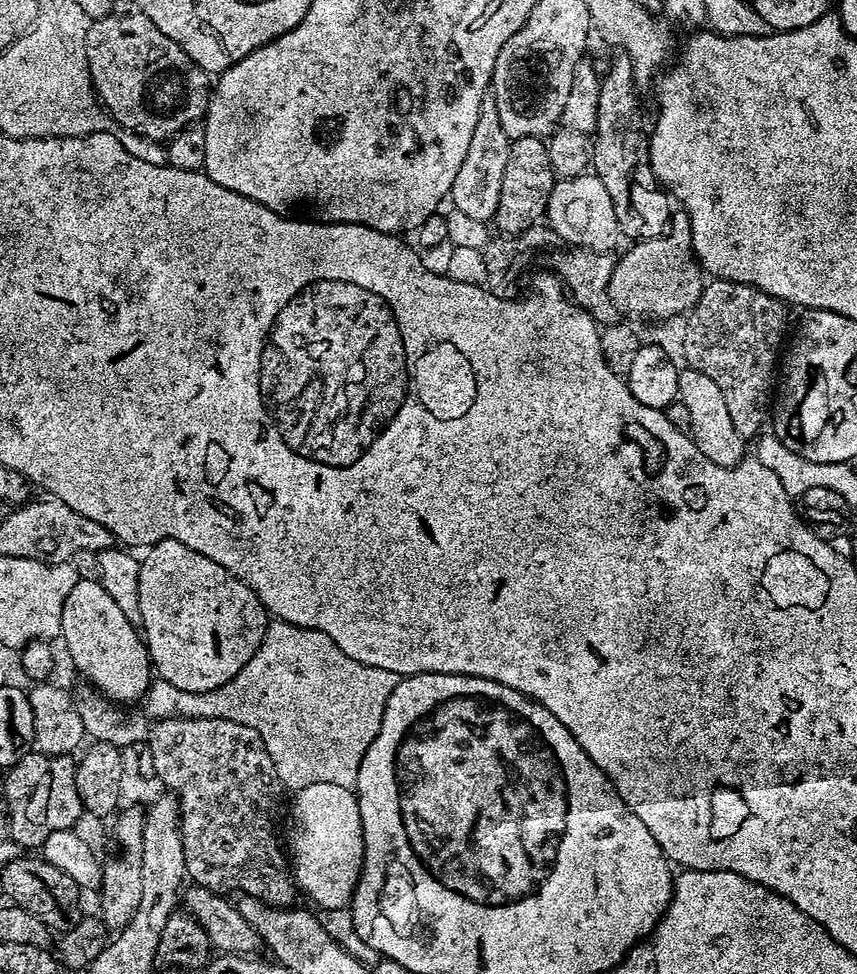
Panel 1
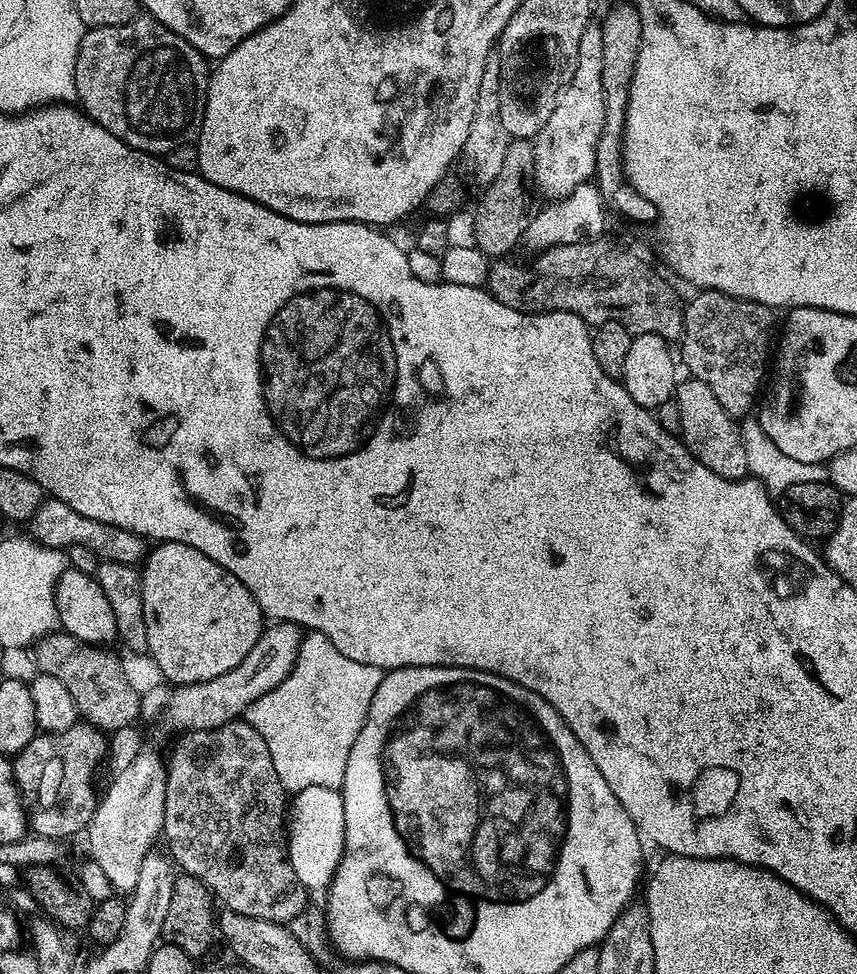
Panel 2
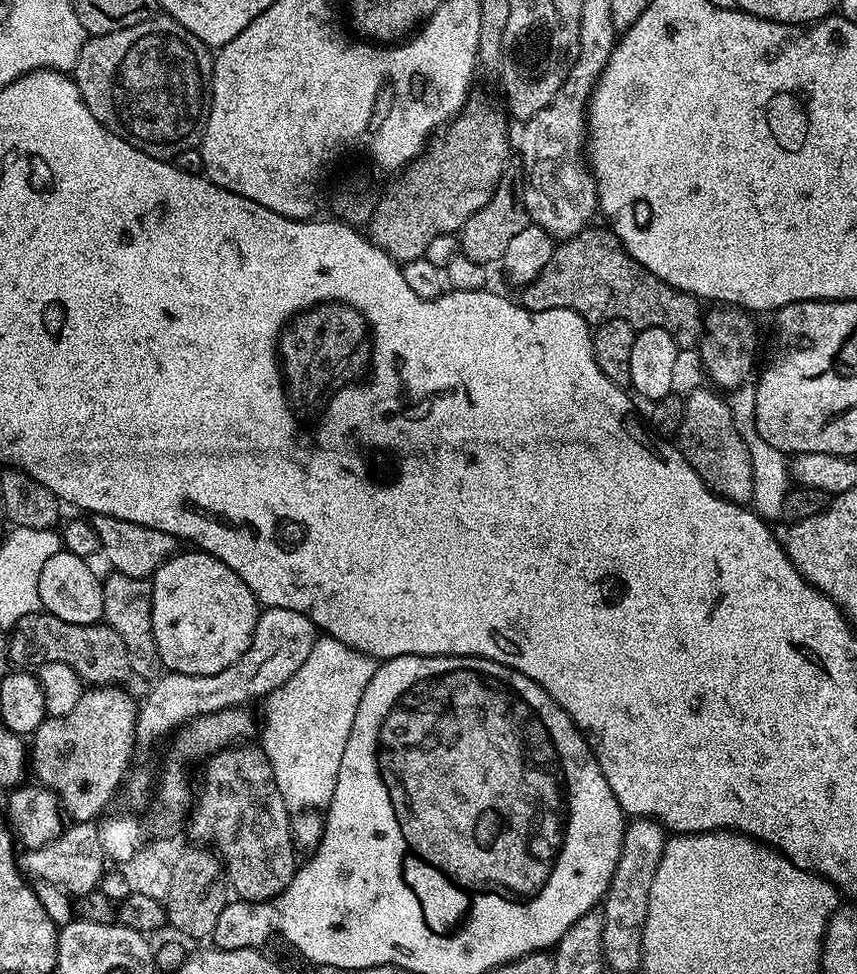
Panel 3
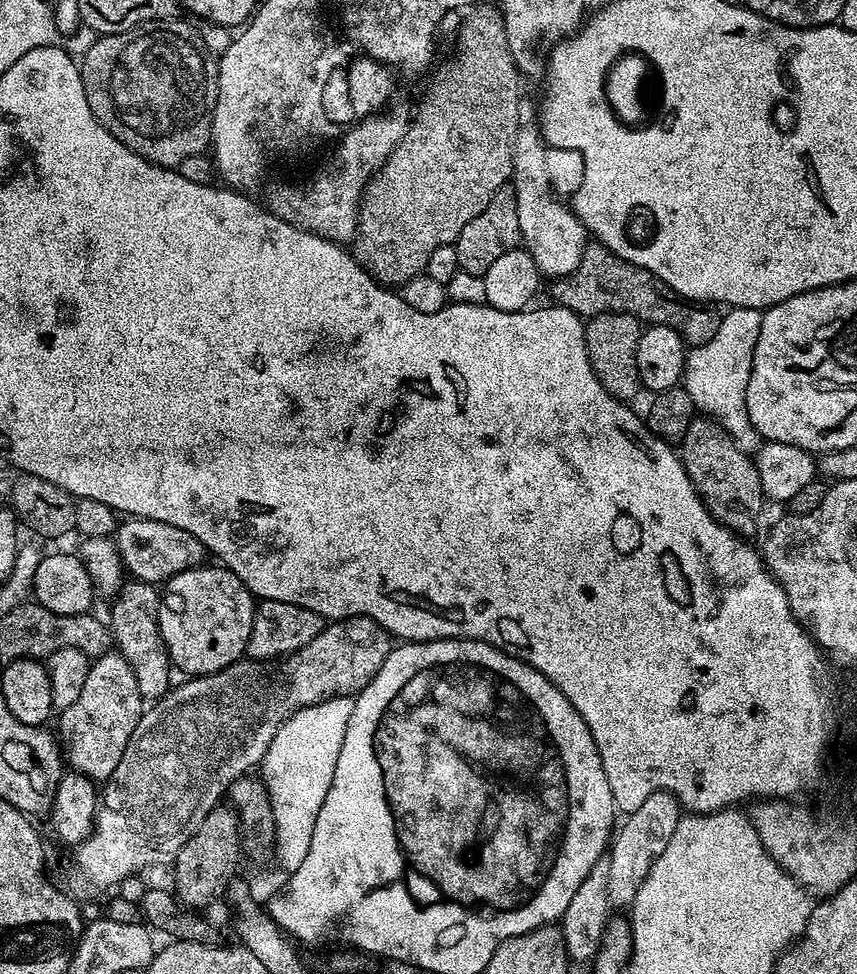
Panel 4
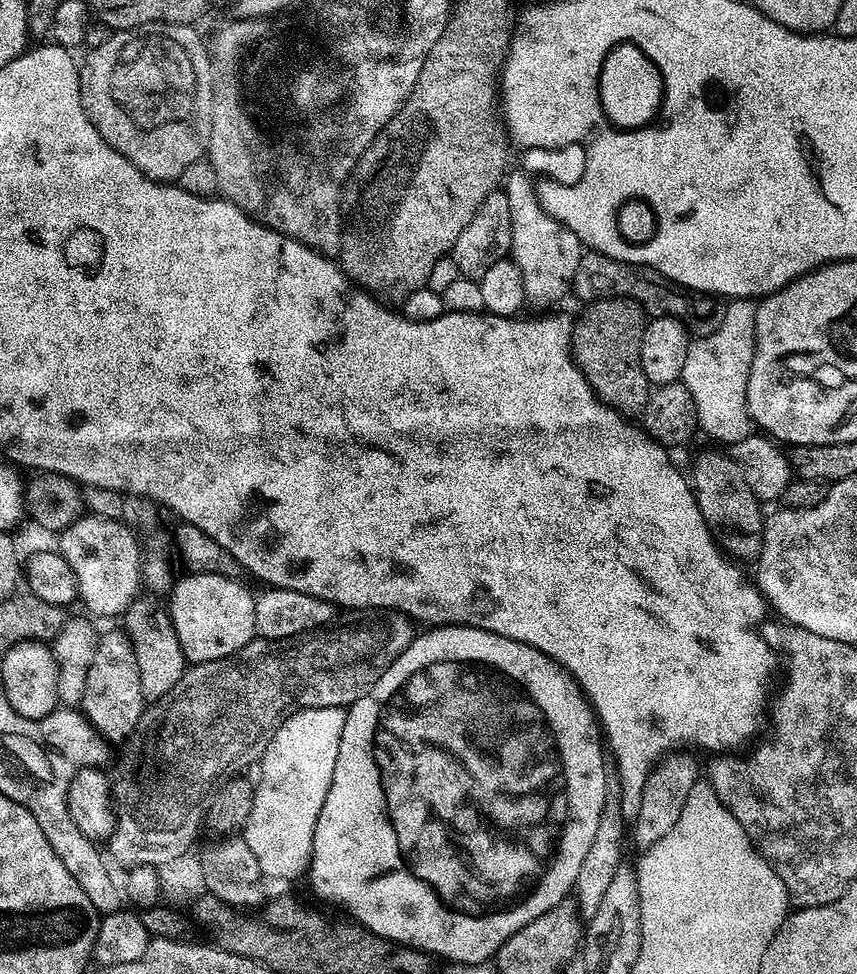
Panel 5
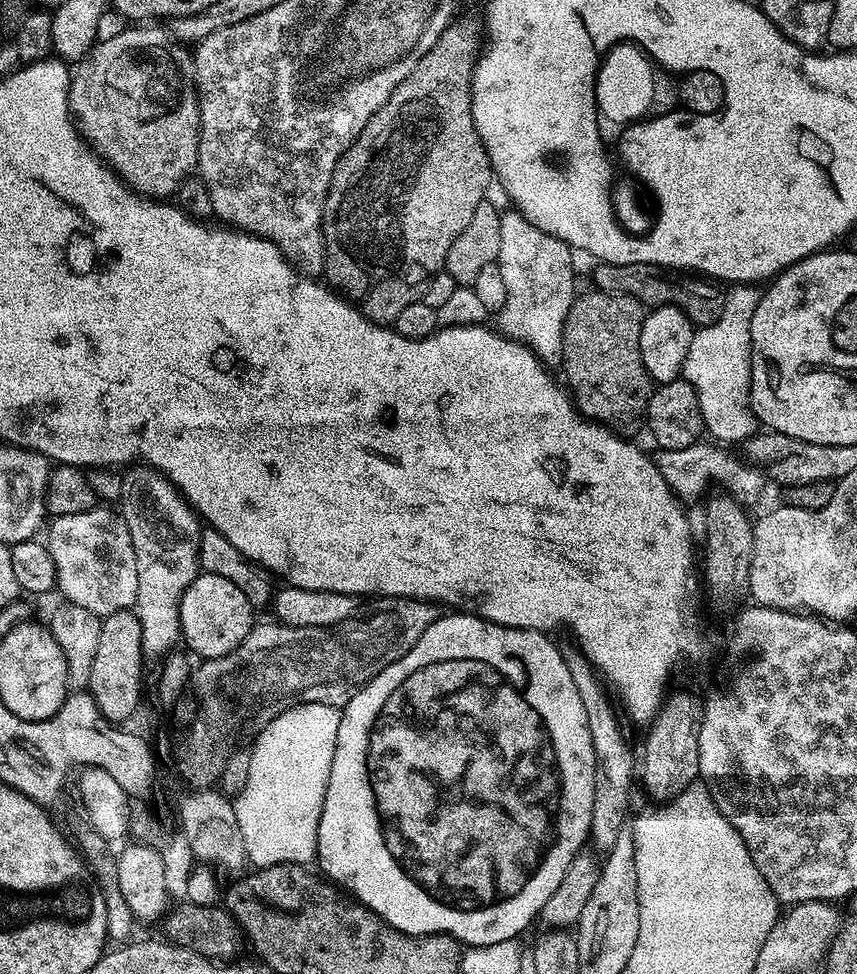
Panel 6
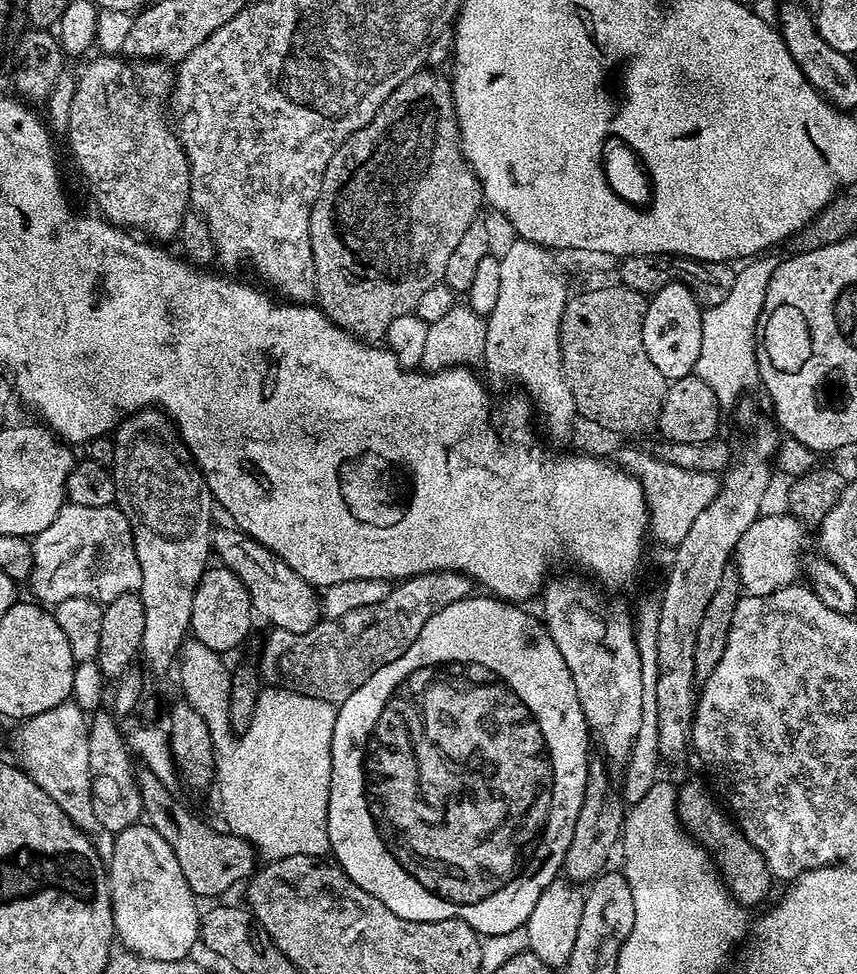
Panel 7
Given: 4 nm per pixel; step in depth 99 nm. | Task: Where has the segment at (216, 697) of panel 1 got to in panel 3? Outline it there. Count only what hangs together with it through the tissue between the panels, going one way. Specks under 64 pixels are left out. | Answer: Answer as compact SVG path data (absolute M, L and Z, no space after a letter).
M321 635L314 642L310 658L306 658L304 665L263 701L262 749L273 767L278 790L293 813L320 810L332 801L338 766L342 766L342 750L346 750L346 742L354 726L354 714L358 714L358 702L362 702L362 694L370 678L374 678L377 667L377 661L364 652L356 652L332 636Z

